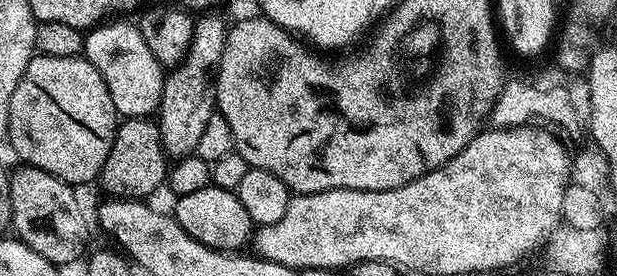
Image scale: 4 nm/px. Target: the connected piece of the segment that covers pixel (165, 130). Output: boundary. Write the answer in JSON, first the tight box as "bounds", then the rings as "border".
{"bounds":[157,38,226,160],"border":[[[193,38],[189,44],[189,52],[183,58],[183,63],[174,67],[164,77],[163,91],[157,111],[157,125],[163,153],[168,159],[178,160],[192,157],[197,148],[197,140],[201,140],[201,132],[205,132],[205,124],[209,124],[209,116],[217,113],[213,79],[205,76],[203,70],[217,68],[213,60],[221,60],[226,39]]]}

